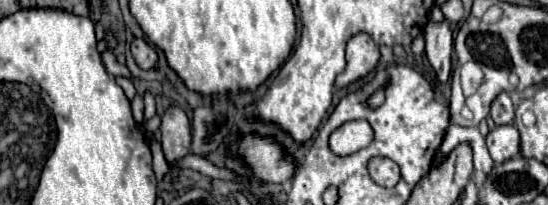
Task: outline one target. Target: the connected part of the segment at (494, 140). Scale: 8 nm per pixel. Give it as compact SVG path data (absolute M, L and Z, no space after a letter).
M497 126L487 136L487 148L495 164L511 160L521 152L521 138L515 126Z

